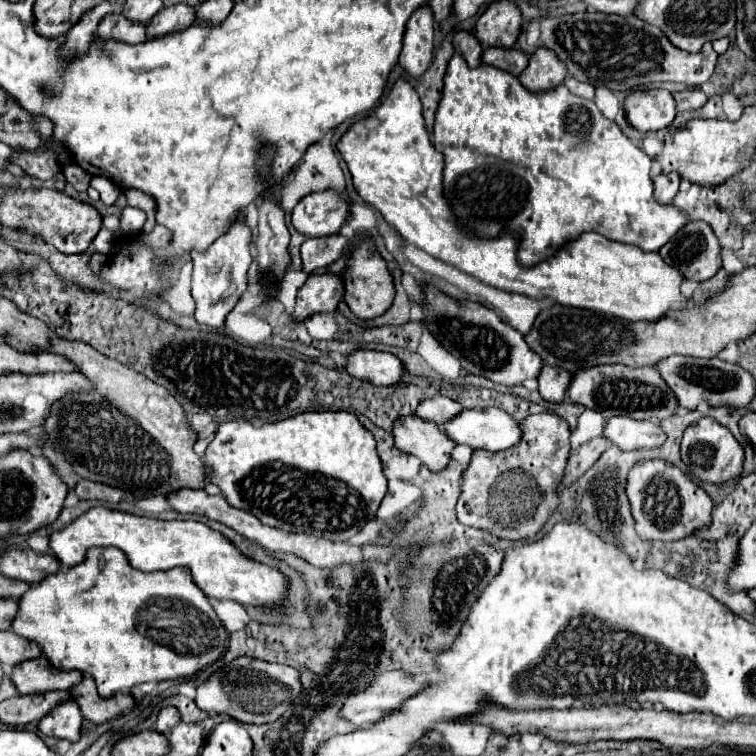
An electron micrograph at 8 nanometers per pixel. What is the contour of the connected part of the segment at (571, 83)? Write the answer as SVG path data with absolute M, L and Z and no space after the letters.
M565 78L563 82L571 94L575 96L581 96L581 98L587 98L587 100L593 100L593 94L595 94L595 88L591 84L585 84L585 82L579 82L575 78Z

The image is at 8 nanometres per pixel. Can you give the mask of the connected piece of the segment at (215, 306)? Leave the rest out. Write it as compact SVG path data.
M239 216L239 220L235 222L237 224L231 226L223 236L219 236L219 240L215 240L215 244L207 248L207 252L191 252L191 258L193 258L191 294L197 304L195 320L211 328L225 326L227 314L235 308L241 294L247 290L247 270L253 262L251 252L249 252L251 230L247 226L245 216Z

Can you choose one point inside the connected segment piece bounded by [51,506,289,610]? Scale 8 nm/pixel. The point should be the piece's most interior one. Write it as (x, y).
(224, 573)

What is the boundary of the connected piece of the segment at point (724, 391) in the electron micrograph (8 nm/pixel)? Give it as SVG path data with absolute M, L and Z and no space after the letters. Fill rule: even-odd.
M671 356L657 364L663 380L675 392L679 406L687 410L695 410L701 402L709 406L747 406L755 396L755 378L741 368L739 364L725 362L719 358L687 358L687 356Z

